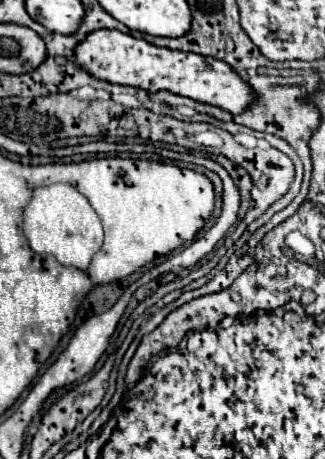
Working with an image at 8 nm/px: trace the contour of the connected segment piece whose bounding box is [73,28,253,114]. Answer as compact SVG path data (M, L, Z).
M101 28L101 30L89 32L75 46L73 58L81 70L89 72L97 80L143 88L149 94L159 90L169 90L173 94L187 96L197 102L223 108L231 114L239 114L253 100L251 88L225 62L215 58L205 58L201 54L187 54L187 52L175 52L169 48L157 48L145 42L143 38L133 38L131 34L123 34L119 30Z

